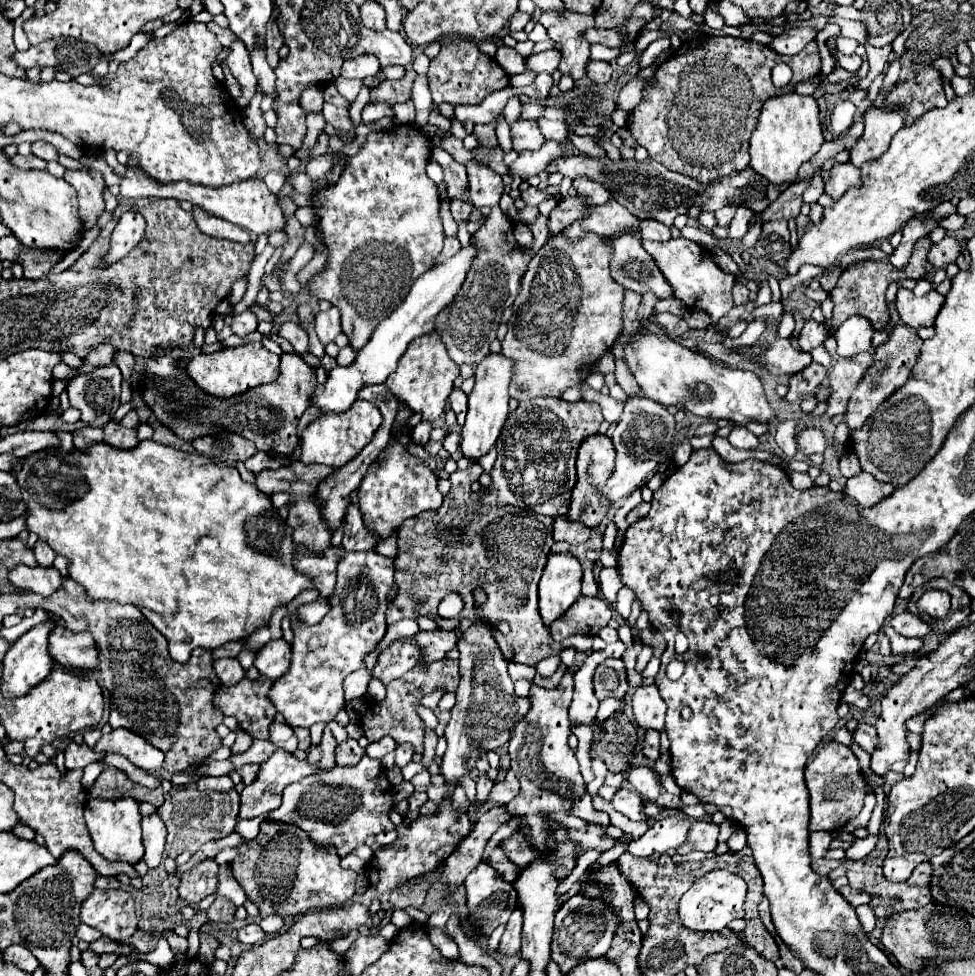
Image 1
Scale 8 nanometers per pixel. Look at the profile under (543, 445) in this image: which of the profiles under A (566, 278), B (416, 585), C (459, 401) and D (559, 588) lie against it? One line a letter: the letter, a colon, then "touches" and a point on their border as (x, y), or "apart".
A: touches (540, 396)
B: touches (515, 506)
C: apart
D: apart

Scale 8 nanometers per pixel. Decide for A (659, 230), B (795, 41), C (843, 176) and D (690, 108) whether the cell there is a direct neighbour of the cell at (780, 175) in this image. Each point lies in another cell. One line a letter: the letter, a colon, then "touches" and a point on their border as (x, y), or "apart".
A: apart
B: apart
C: apart
D: touches (757, 121)

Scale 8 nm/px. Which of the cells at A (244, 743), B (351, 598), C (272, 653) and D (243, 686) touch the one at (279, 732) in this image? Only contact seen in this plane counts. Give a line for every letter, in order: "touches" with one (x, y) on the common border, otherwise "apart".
A: apart
B: touches (290, 725)
C: apart
D: touches (268, 730)

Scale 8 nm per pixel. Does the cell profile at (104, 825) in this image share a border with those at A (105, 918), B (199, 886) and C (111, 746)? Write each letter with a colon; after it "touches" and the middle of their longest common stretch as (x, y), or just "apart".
A: apart
B: apart
C: apart

